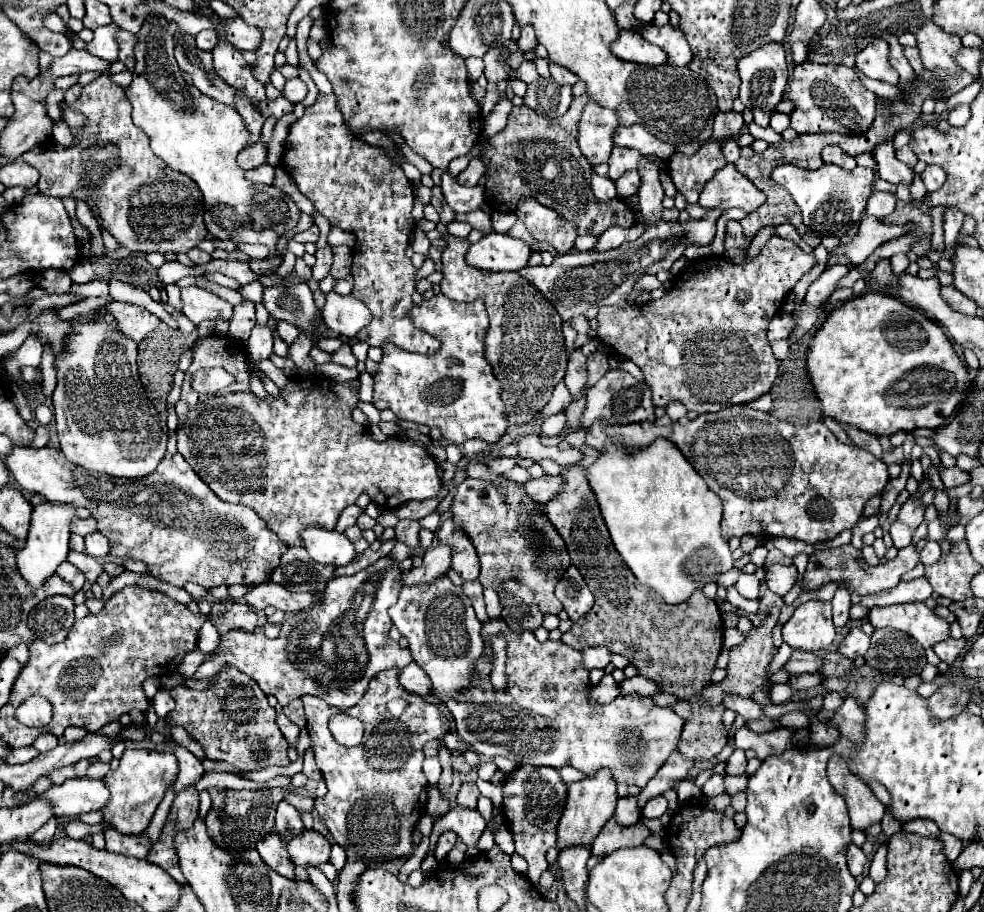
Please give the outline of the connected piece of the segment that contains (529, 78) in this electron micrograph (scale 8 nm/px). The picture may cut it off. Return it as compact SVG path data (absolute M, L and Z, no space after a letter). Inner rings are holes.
M524 60L524 62L518 66L518 70L510 72L510 80L514 80L514 78L520 78L520 80L524 80L526 84L530 84L530 82L538 80L540 76L538 76L538 72L536 72L536 66L534 66L532 62Z

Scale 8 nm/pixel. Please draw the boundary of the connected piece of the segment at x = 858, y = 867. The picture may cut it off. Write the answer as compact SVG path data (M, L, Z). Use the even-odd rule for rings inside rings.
M848 844L848 848L846 848L846 862L848 862L848 870L850 870L850 874L852 876L862 876L862 872L864 872L864 866L866 866L866 856L864 856L864 852L856 846L856 844Z

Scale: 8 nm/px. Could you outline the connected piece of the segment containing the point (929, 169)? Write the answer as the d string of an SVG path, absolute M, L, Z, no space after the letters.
M926 166L926 170L920 174L920 178L922 178L926 190L934 192L934 190L938 190L942 186L942 182L946 180L946 174L944 174L944 170L940 166Z

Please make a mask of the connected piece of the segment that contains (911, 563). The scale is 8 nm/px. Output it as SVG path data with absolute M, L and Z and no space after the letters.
M844 544L840 548L834 550L824 550L824 552L814 552L810 556L808 568L804 572L804 580L802 580L802 592L814 592L824 584L830 582L838 582L844 584L844 588L852 594L860 594L860 596L868 596L868 594L876 594L882 590L890 590L900 582L900 576L908 570L912 570L918 564L918 552L914 546L906 546L902 550L898 550L898 556L894 560L886 560L884 564L878 566L870 566L864 562L862 552L856 550L852 544Z

